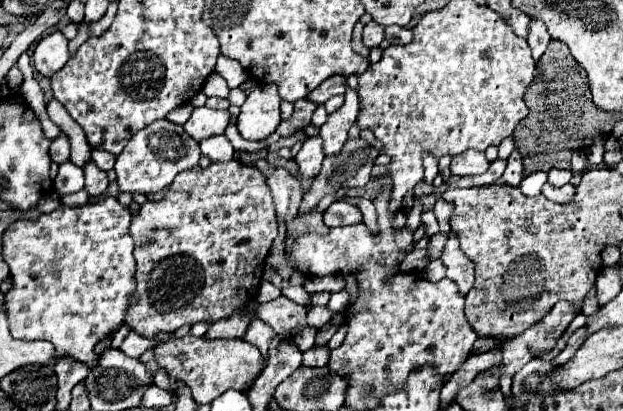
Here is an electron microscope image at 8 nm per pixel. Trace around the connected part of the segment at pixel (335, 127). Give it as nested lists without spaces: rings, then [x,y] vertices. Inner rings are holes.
[[[347,88],[345,92],[345,104],[329,114],[327,122],[321,126],[321,138],[323,138],[323,146],[325,146],[325,154],[339,154],[339,146],[345,144],[347,140],[347,132],[353,126],[353,122],[357,120],[359,114],[359,98],[357,92],[353,88]]]

